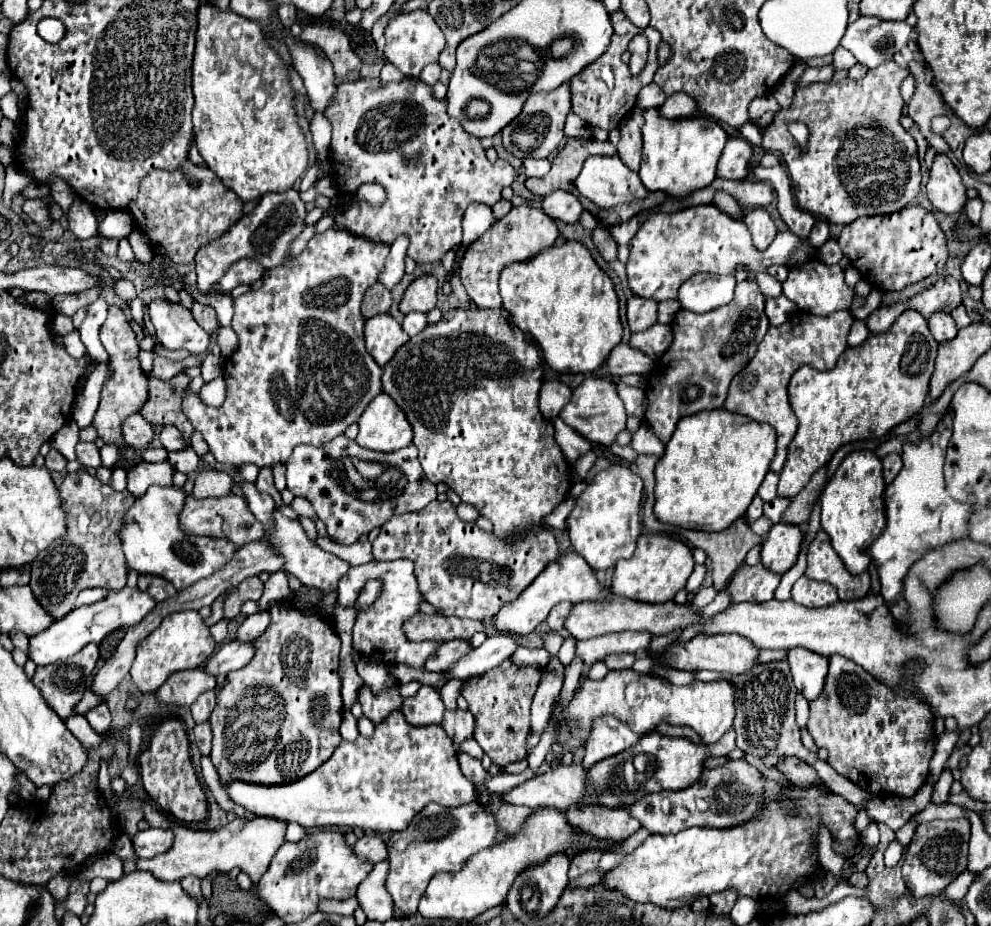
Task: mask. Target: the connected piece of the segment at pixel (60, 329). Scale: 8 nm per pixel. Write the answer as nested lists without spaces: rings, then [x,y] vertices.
[[[55,312],[53,314],[53,318],[51,318],[51,328],[53,328],[53,332],[57,332],[57,334],[69,334],[71,330],[73,330],[73,324],[71,324],[71,316],[65,316],[65,314],[59,314],[59,312]]]

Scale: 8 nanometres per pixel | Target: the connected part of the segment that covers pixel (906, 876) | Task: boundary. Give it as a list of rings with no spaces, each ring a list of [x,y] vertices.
[[[933,820],[917,828],[917,834],[907,846],[903,864],[903,880],[915,898],[941,894],[947,888],[947,884],[951,884],[965,870],[969,828],[971,828],[969,820],[951,820],[951,822]]]

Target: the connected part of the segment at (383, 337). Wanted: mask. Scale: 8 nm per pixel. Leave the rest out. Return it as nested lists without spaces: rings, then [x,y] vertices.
[[[377,314],[365,322],[365,346],[379,366],[385,366],[407,340],[407,332],[391,314]]]

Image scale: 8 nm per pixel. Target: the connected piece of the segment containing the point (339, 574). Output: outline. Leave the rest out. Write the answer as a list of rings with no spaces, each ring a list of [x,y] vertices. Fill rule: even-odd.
[[[275,512],[273,516],[273,528],[267,532],[267,542],[271,548],[275,548],[275,554],[283,556],[285,560],[285,572],[287,574],[293,574],[297,576],[305,586],[313,586],[313,588],[319,588],[323,592],[331,592],[331,590],[337,590],[338,582],[347,574],[349,570],[349,564],[329,552],[323,552],[317,542],[309,540],[307,534],[303,532],[303,526],[297,522],[297,520],[289,520],[285,518],[281,512]]]

